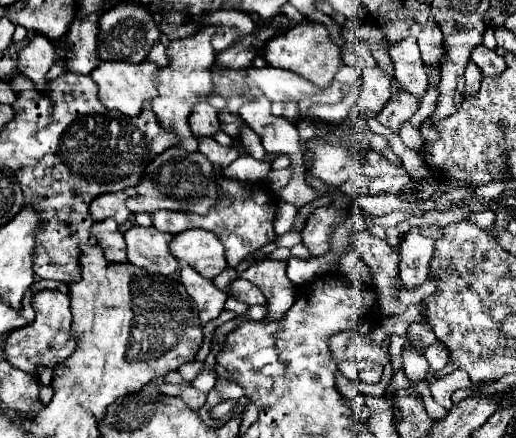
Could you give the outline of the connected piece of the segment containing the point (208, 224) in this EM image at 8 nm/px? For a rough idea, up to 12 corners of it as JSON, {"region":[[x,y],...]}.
{"region":[[224,180],[206,216],[158,210],[160,232],[202,228],[228,266],[276,240],[266,182]]}

